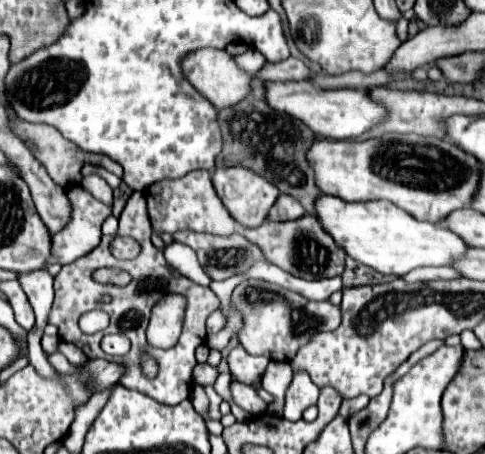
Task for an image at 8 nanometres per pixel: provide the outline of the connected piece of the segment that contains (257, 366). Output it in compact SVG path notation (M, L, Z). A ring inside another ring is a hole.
M236 346L230 356L228 356L228 364L230 364L230 372L232 372L232 378L246 384L246 386L252 386L256 388L257 394L265 402L273 402L274 398L271 394L266 392L263 388L260 388L260 380L262 380L262 374L266 370L266 364L268 364L268 358L262 358L262 356L252 356L248 354L246 350L242 350L242 346Z

